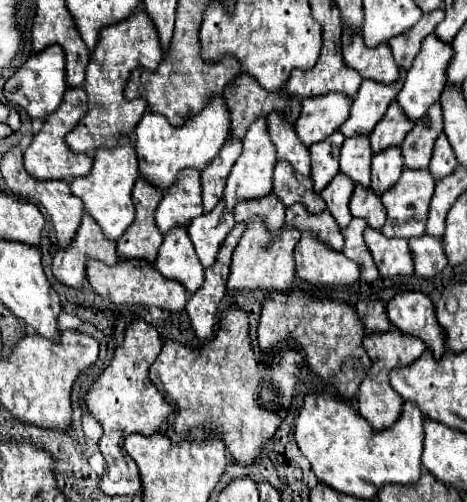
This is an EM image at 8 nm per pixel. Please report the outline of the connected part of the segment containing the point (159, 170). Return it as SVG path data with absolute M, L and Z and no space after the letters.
M218 96L198 118L188 118L182 126L170 126L166 118L154 112L146 112L138 122L136 130L136 152L140 174L156 188L166 192L174 182L176 174L182 168L198 168L202 170L212 162L222 144L226 142L226 134L230 134L230 118L226 118L226 106L222 106L222 96Z

